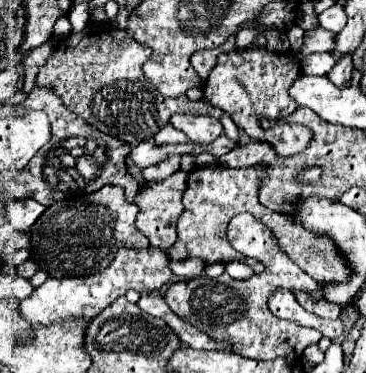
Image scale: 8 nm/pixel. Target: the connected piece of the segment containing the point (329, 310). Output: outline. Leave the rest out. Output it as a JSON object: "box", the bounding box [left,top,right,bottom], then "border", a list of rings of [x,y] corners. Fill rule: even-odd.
{"box":[295,293,341,319],"border":[[[297,293],[295,297],[297,297],[297,301],[299,301],[309,313],[315,313],[315,315],[325,317],[325,319],[337,319],[337,317],[339,317],[341,305],[329,303],[329,301],[325,301],[325,299],[321,299],[321,301],[313,301],[307,293]]]}

